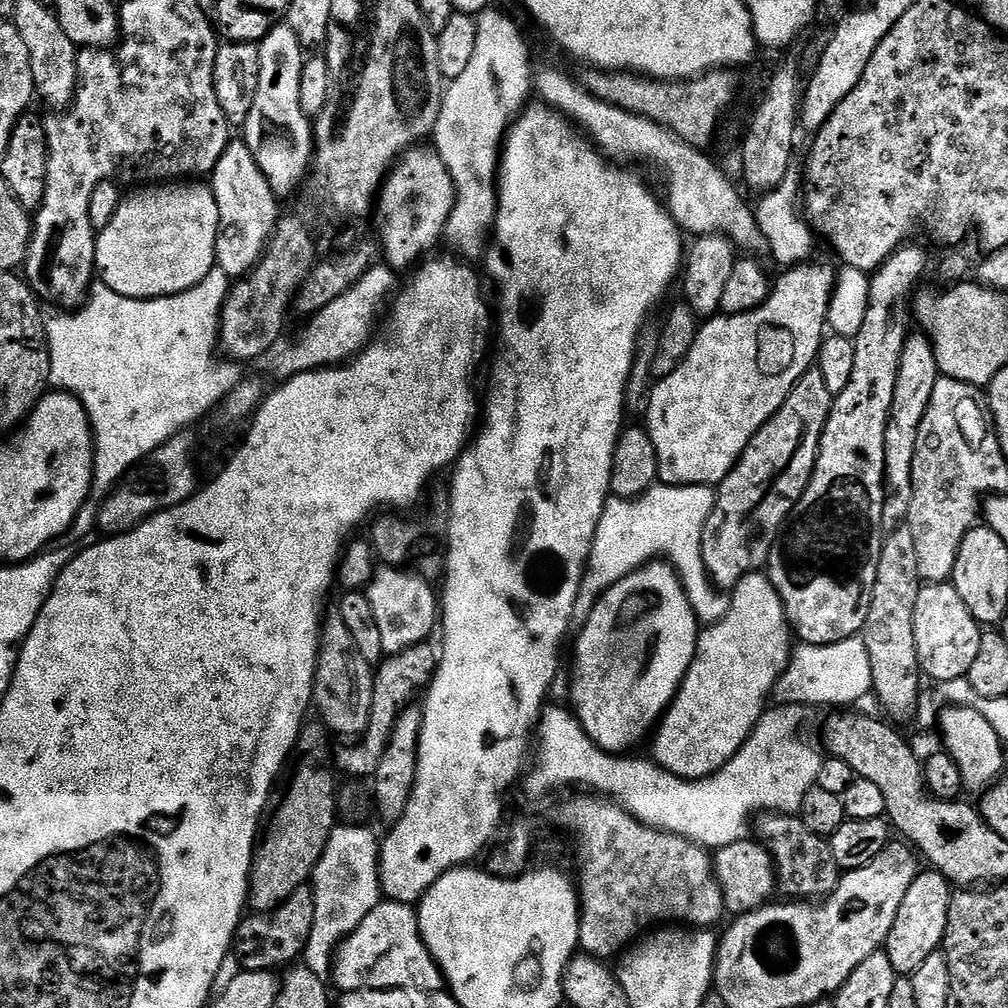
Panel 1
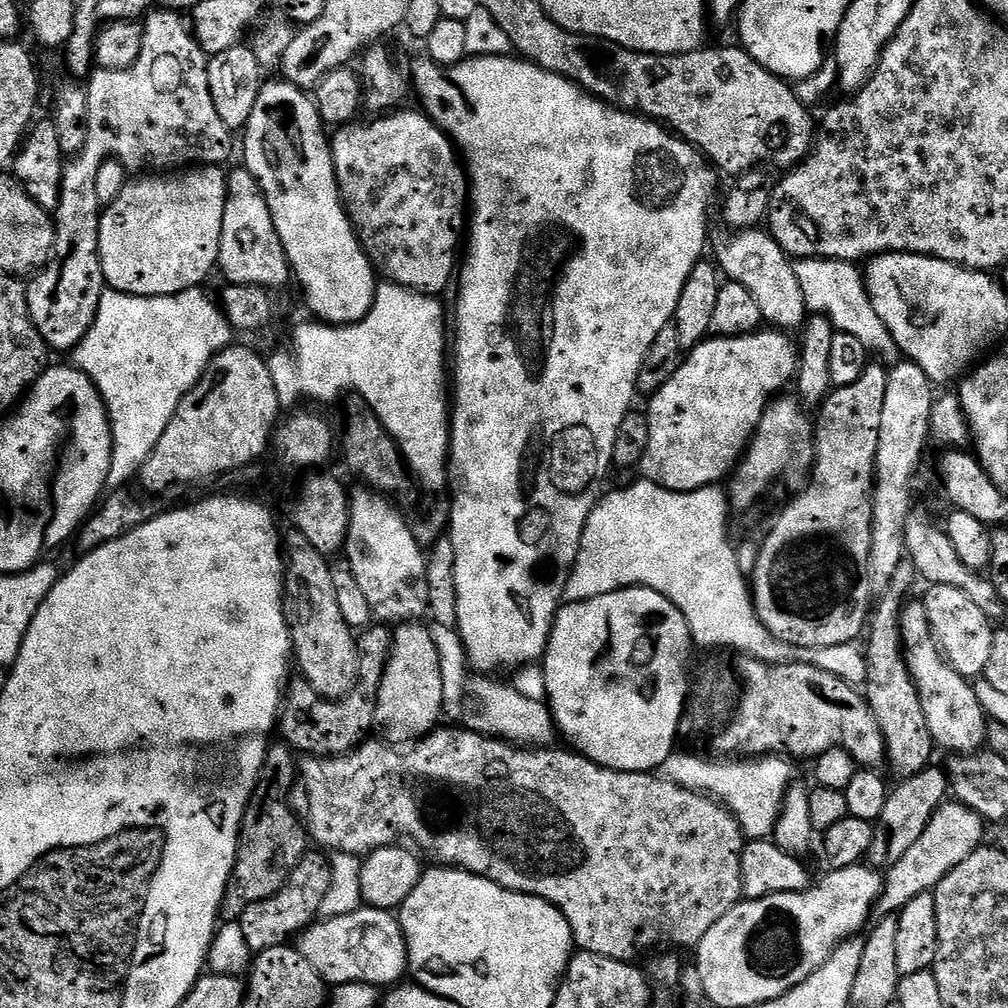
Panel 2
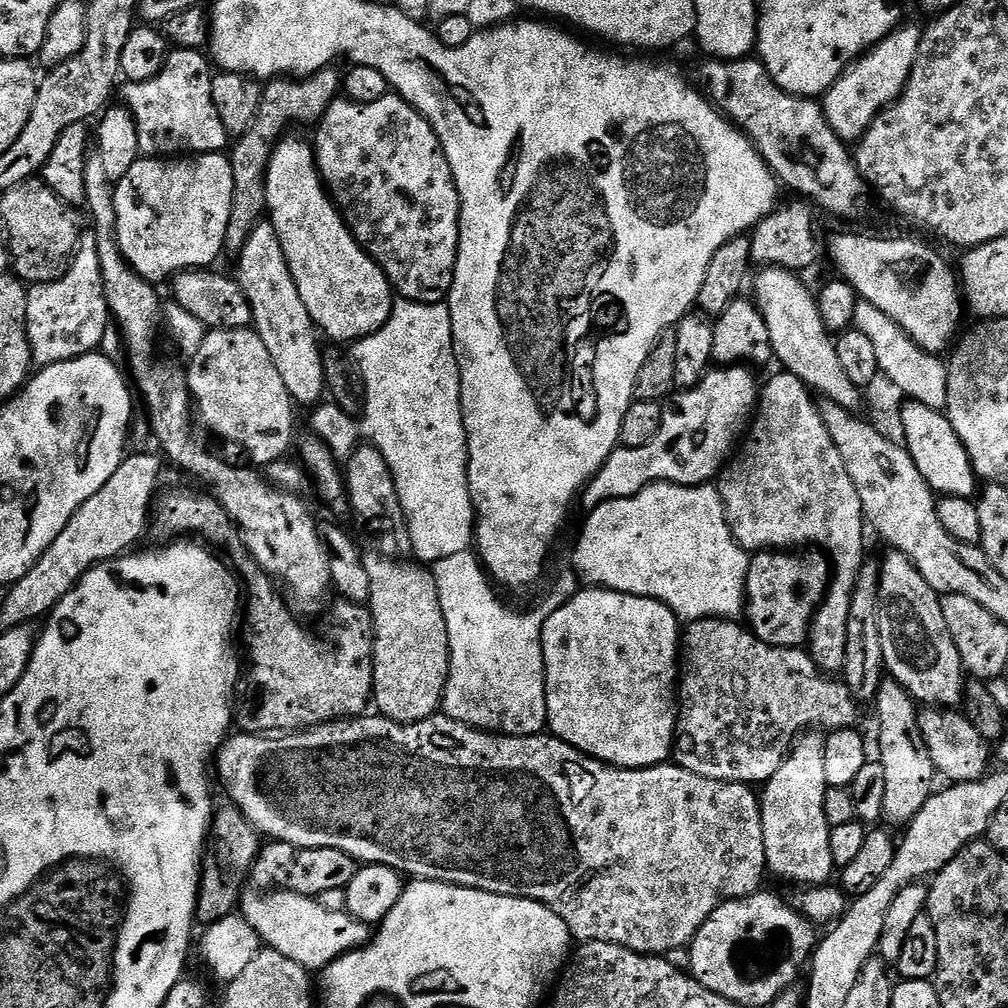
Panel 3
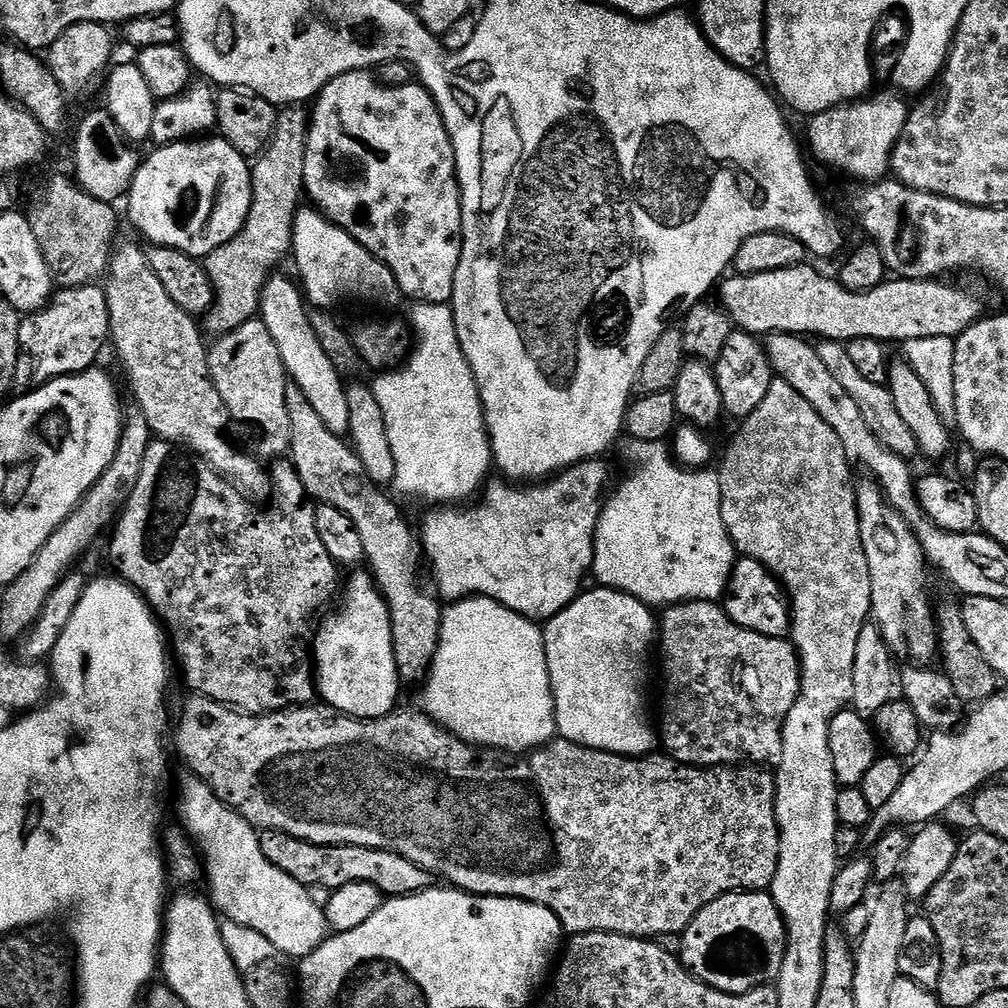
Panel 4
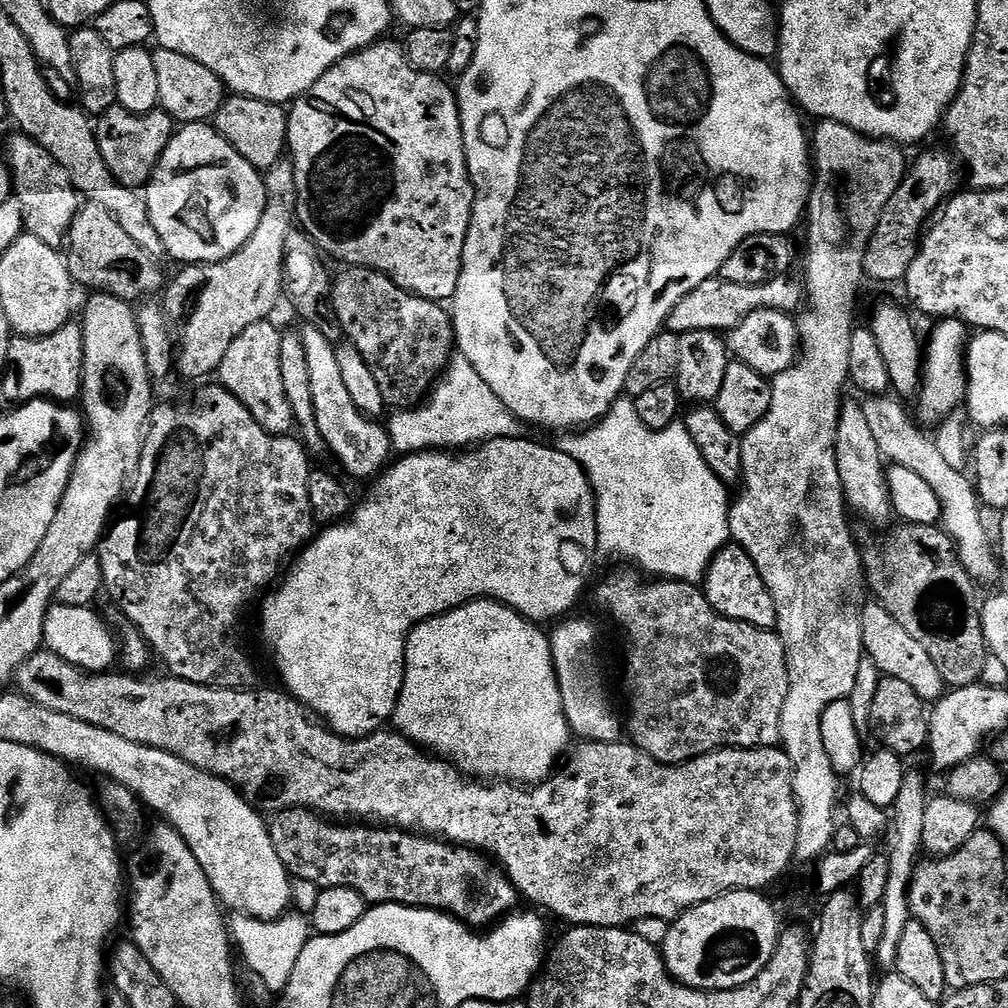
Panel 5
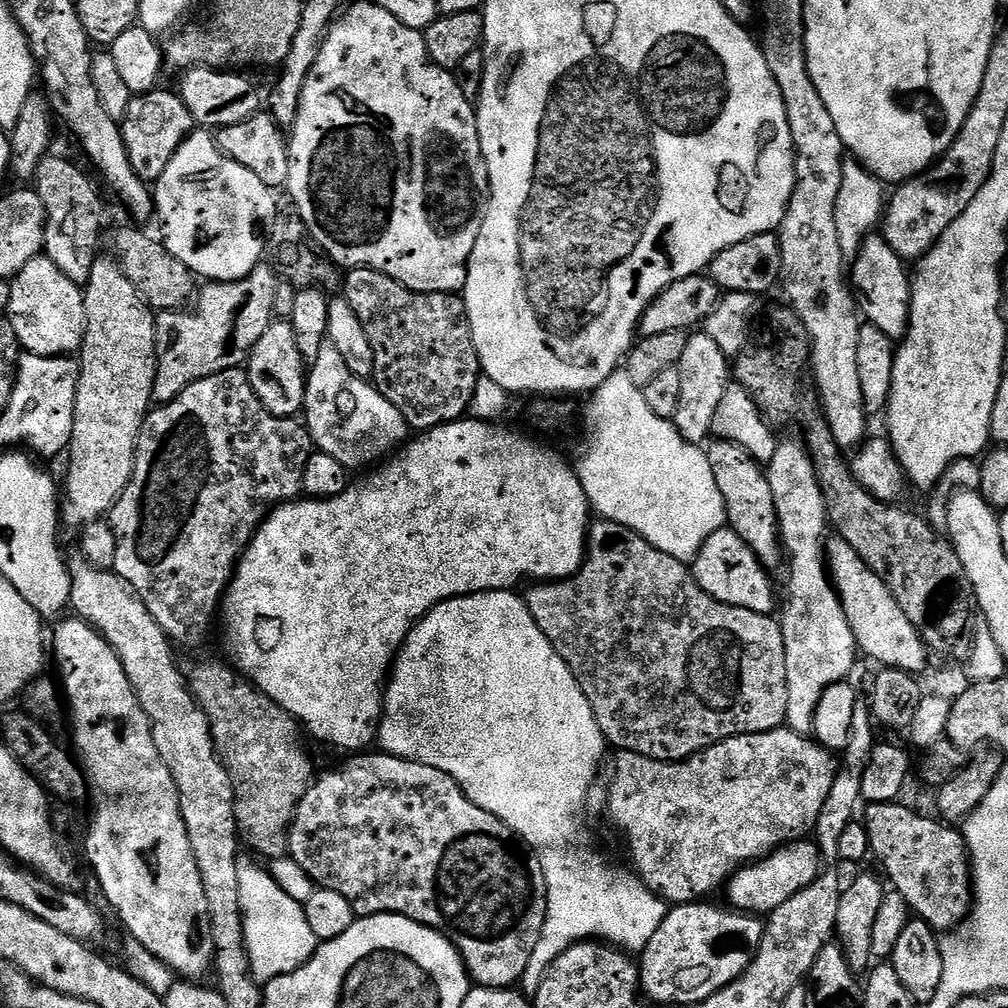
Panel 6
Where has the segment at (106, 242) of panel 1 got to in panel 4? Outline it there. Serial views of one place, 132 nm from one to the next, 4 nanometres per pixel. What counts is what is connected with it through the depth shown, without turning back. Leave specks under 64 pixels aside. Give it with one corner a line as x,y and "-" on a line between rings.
193,138
179,144
157,147
143,157
132,189
126,197
132,224
148,239
149,245
161,244
182,250
187,256
203,258
218,246
230,242
244,229
252,205
252,170
249,161
222,138

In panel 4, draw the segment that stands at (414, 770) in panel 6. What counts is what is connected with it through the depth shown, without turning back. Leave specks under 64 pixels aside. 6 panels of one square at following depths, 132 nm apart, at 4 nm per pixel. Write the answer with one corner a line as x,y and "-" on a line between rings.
271,830
260,832
260,845
262,854
271,864
305,886
326,886
335,890
350,886
350,882
366,882
385,897
391,898
413,896
416,892
425,892
434,884
432,873
393,852
380,852
377,848
359,848
349,844
311,844
285,832

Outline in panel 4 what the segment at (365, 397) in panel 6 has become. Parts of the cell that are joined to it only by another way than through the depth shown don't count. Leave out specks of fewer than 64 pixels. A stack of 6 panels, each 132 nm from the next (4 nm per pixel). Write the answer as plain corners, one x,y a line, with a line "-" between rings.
273,275
260,295
259,319
264,321
266,330
270,330
270,338
274,338
278,354
282,354
284,369
287,370
291,383
299,386
302,394
306,394
310,406
314,406
314,411
322,417
322,422
326,422
326,427
343,437
350,426
350,406
346,406
344,393
345,381
334,370
330,358
322,354
322,345
314,335
314,326
308,317
309,309
301,289
280,275

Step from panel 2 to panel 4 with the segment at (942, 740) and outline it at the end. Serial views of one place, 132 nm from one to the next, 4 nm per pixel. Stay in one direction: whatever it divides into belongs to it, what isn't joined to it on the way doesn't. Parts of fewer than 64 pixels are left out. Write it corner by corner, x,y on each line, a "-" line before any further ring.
871,479
855,485
856,510
858,512
858,534
862,534
862,550
866,550
866,566
870,566
870,590
872,591
872,615
880,629
884,644
897,661
915,662
928,666
937,659
936,618
933,601
928,601
928,576
924,573
926,561
924,551
912,528
888,505
883,490

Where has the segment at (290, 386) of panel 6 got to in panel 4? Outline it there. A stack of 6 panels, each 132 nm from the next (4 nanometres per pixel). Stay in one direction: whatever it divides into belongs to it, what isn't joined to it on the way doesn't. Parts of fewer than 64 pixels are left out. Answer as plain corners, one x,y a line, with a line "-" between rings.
253,318
219,337
215,343
208,354
208,369
218,394
222,394
222,402
226,402
229,417
260,428
273,450
280,452
276,454
287,453
290,414
286,410
286,386
290,377
284,369
282,354
278,354
278,346
274,346
274,338
270,338
270,330
266,330
263,320

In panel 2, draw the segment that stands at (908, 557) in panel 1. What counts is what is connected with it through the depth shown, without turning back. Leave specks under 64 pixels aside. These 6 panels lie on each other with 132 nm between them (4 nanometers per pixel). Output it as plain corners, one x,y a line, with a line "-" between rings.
911,562
900,564
894,573
894,580
872,608
866,629
866,699
878,722
878,730
882,730
887,767
892,767
900,778
914,776
926,770
933,763
932,752
934,753
930,726
926,726
926,714
922,714
922,698
918,698
918,690
910,678
900,637
900,611
909,599
908,591
911,590
912,583
917,583
917,580
916,568

